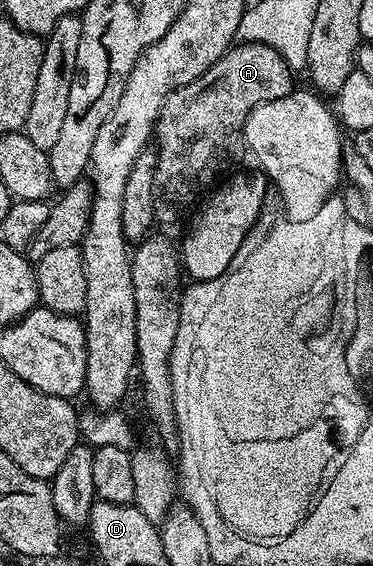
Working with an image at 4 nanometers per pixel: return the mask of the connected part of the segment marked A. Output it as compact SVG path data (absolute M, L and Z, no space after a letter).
M257 41L236 43L220 56L218 63L211 65L201 77L194 79L194 83L186 83L169 95L160 112L160 118L156 120L154 134L154 149L155 145L157 149L156 187L160 200L156 206L156 220L161 226L170 224L179 209L188 209L192 204L195 206L229 172L228 164L232 161L232 152L241 148L244 124L250 111L262 103L282 99L292 92L292 76L292 66L284 62L284 56L274 51L274 47Z

